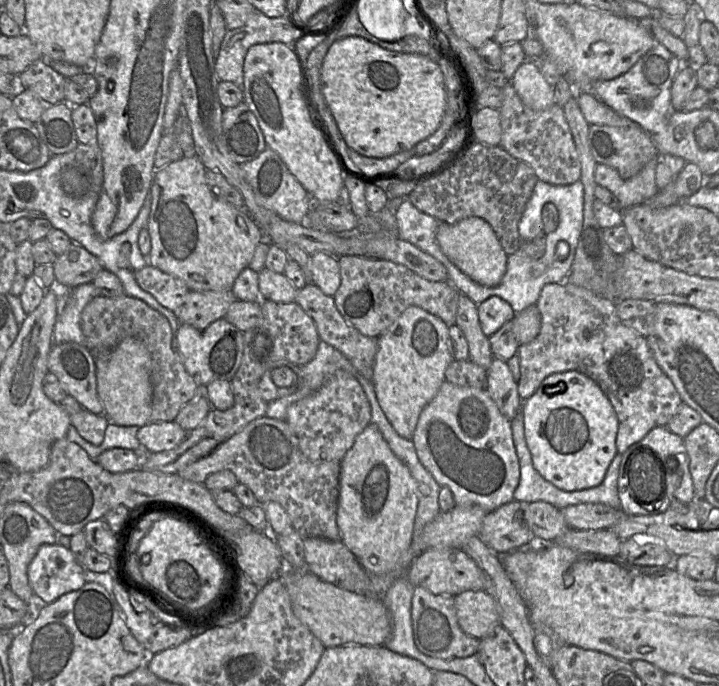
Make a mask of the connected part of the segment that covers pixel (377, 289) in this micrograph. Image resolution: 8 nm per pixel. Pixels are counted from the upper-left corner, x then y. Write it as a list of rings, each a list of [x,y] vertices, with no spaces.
[[[371,257],[338,258],[341,283],[333,296],[345,321],[362,335],[378,338],[409,306],[417,306],[437,316],[448,327],[456,324],[459,292],[448,281],[432,282],[388,260]]]

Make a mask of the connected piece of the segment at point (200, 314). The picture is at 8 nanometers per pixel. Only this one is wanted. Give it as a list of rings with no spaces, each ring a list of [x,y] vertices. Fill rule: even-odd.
[[[190,291],[186,296],[184,304],[174,313],[180,324],[188,324],[197,330],[206,329],[214,321],[224,318],[230,305],[236,301],[231,291]]]

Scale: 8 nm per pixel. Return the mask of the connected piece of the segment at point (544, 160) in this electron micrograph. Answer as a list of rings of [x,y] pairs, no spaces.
[[[510,82],[502,88],[502,92],[500,146],[514,158],[531,166],[543,182],[570,185],[579,180],[581,163],[563,108],[553,104],[542,111],[532,110],[523,104]]]

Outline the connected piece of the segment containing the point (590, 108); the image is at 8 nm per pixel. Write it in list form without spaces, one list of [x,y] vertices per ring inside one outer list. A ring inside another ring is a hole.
[[[577,93],[578,106],[589,125],[625,127],[635,122],[616,113],[590,93]]]

